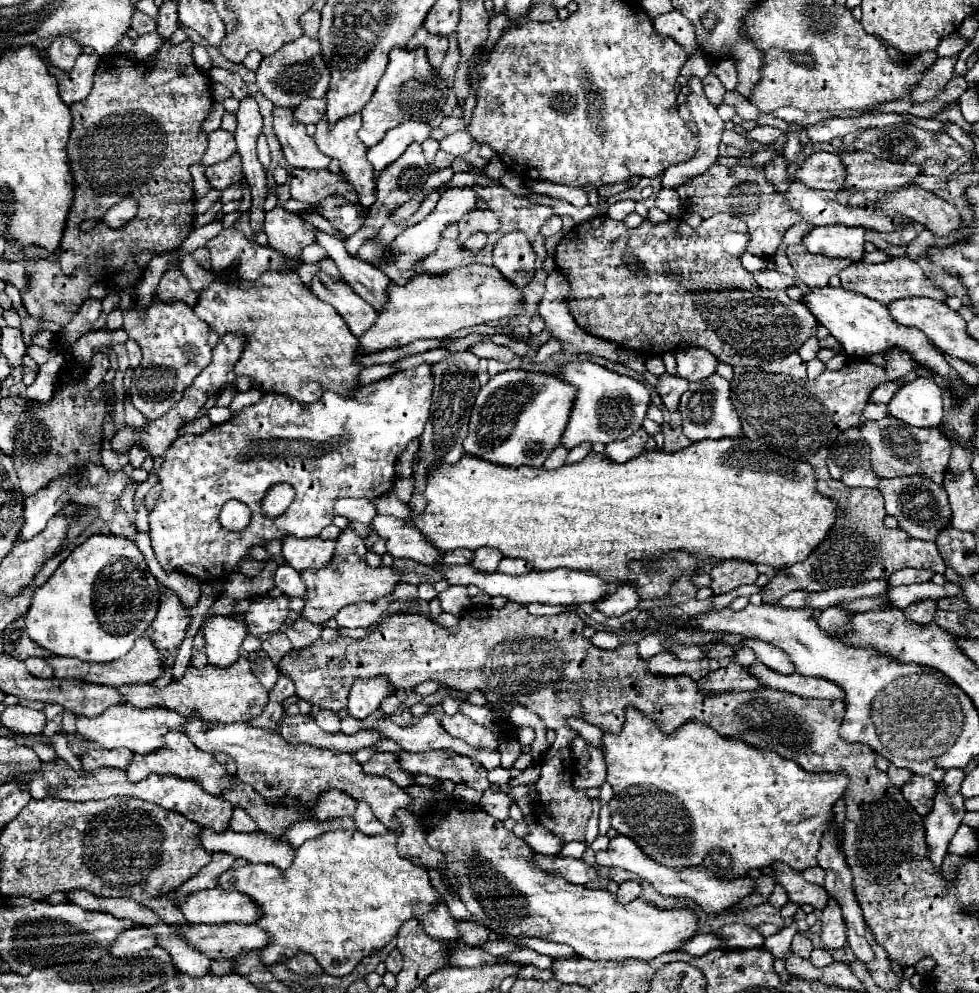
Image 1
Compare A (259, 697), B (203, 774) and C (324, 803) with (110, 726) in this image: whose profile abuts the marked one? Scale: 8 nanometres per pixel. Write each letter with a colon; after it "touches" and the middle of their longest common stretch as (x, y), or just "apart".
A: touches (153, 706)
B: touches (160, 747)
C: apart

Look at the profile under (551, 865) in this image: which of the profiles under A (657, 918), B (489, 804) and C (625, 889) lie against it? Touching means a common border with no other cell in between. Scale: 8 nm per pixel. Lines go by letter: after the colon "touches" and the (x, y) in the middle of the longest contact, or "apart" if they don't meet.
A: touches (557, 873)
B: apart
C: apart

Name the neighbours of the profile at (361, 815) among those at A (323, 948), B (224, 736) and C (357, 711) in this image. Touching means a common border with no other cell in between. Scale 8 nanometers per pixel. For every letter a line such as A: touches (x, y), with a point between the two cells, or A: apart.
A: touches (371, 834)
B: touches (373, 814)
C: apart

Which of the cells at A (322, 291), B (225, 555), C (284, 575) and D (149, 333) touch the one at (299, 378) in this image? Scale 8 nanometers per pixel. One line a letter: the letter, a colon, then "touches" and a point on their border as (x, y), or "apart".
A: touches (334, 310)
B: touches (314, 401)
C: apart
D: touches (200, 319)

